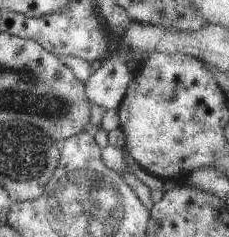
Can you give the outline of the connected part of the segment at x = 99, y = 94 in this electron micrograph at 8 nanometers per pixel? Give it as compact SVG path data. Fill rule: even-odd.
M122 48L113 50L103 65L84 82L85 95L91 105L104 107L106 111L118 109L133 78L133 72L125 65L125 59L129 57L127 52Z

